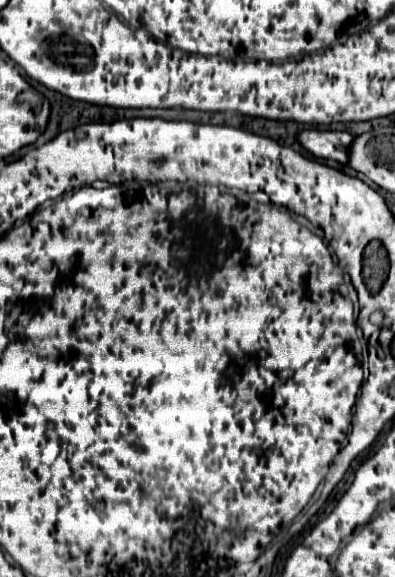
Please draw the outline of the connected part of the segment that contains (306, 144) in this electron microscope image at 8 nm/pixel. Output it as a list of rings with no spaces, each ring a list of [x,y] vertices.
[[[304,129],[298,133],[296,139],[308,153],[322,159],[338,161],[338,163],[346,163],[348,143],[352,143],[352,135],[348,131]]]

